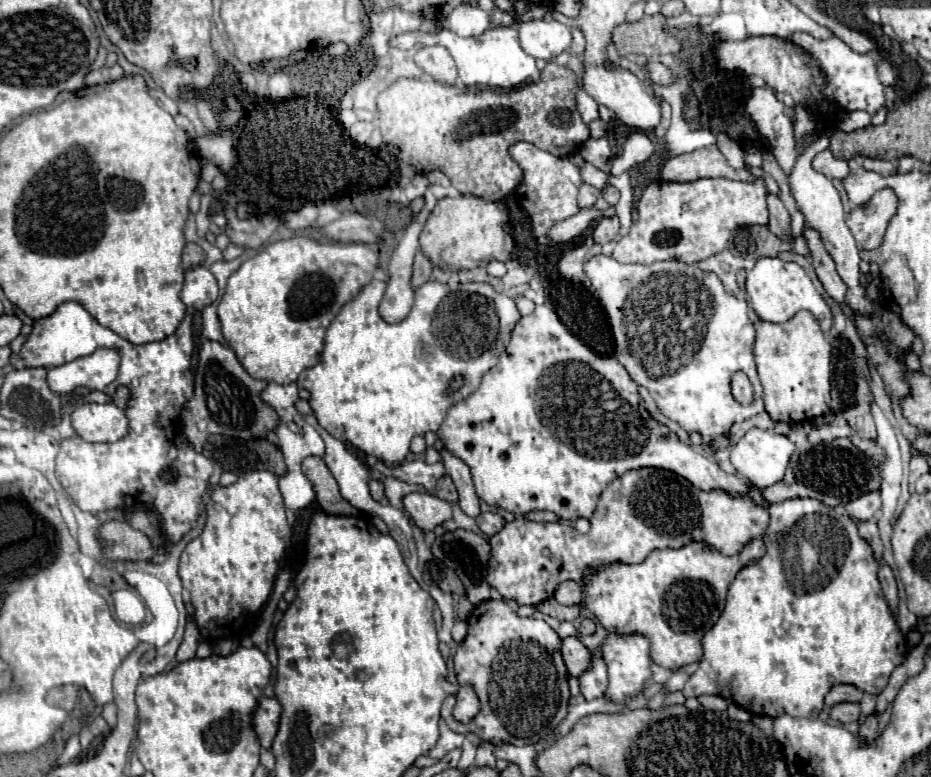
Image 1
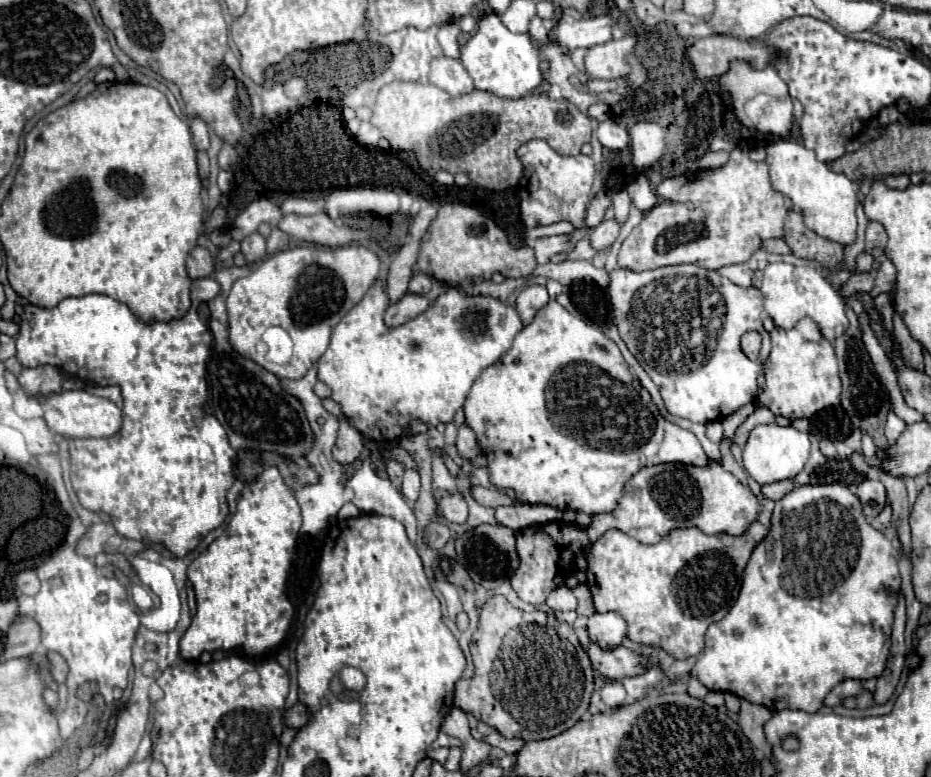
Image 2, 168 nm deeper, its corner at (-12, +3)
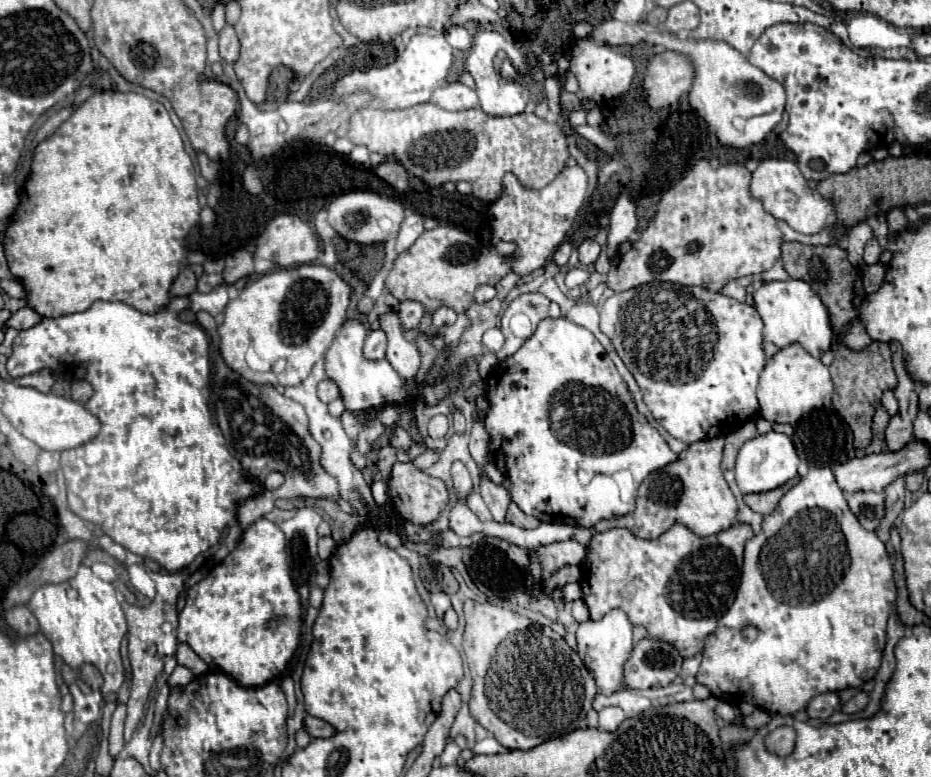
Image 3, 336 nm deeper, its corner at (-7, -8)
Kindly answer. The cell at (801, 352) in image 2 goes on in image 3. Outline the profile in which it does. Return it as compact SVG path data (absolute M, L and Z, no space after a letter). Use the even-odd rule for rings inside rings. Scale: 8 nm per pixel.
M789 344L769 358L767 368L763 368L757 388L759 398L759 418L779 424L795 424L803 414L823 408L831 402L833 382L829 368L813 358L801 344Z

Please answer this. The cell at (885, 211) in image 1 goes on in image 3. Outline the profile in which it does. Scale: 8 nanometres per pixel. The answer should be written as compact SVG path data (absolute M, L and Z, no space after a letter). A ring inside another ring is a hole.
M871 238L865 246L865 254L863 254L863 260L865 264L877 264L879 262L879 256L881 256L881 246L875 238Z

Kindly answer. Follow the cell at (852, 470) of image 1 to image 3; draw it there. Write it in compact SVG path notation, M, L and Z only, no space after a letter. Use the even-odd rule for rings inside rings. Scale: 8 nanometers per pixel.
M795 480L783 484L783 486L775 488L775 490L769 490L769 492L761 492L761 494L745 494L745 504L747 504L751 510L755 510L755 512L767 516L767 514L771 514L771 512L775 510L775 504L781 500L781 496L783 496L793 484L795 484Z

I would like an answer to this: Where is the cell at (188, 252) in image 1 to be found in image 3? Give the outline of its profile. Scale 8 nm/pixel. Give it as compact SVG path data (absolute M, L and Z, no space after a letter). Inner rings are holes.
M185 268L179 272L177 280L171 286L171 296L189 296L197 290L197 278L191 268Z

